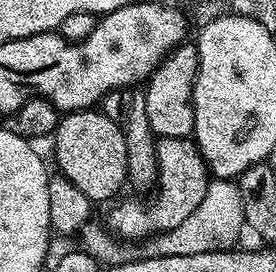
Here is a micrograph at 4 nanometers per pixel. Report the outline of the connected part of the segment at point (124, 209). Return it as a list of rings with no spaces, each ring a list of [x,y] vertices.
[[[162,137],[156,142],[156,153],[157,177],[154,184],[156,198],[153,199],[152,206],[144,210],[144,205],[140,201],[117,200],[108,213],[109,227],[124,241],[144,243],[161,231],[178,227],[193,214],[194,209],[206,196],[210,174],[195,140],[186,137]]]

